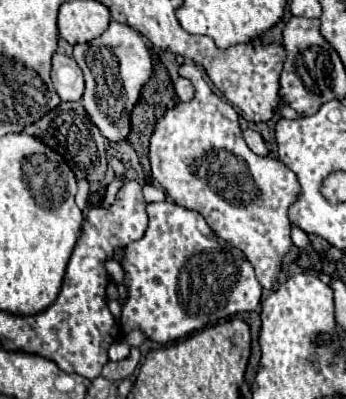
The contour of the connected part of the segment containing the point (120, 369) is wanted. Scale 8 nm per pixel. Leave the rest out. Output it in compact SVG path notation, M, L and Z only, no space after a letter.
M131 348L131 354L129 354L125 360L121 360L121 362L107 362L101 374L103 374L107 380L111 380L111 382L123 380L123 378L127 378L127 376L133 374L135 366L139 364L139 358L141 358L139 348Z

